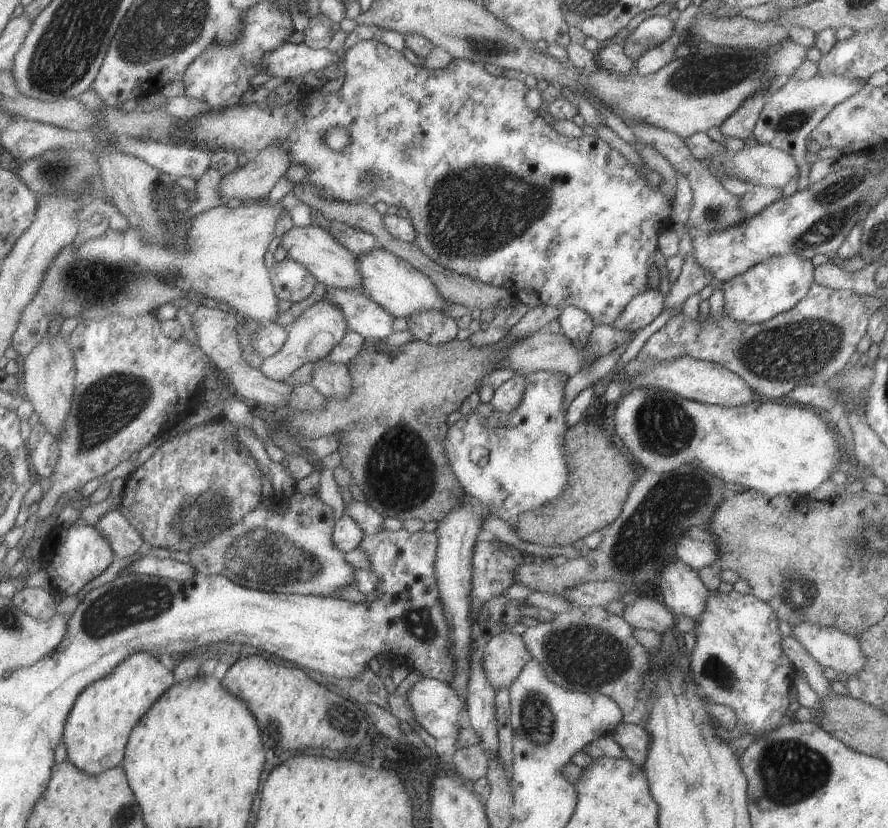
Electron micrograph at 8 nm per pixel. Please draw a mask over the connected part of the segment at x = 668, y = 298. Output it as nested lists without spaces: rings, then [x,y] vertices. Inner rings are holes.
[[[687,250],[679,275],[664,296],[662,311],[679,308],[689,294],[699,292],[705,285],[712,284],[711,278],[712,276],[708,272],[701,270],[695,264],[690,250]]]

